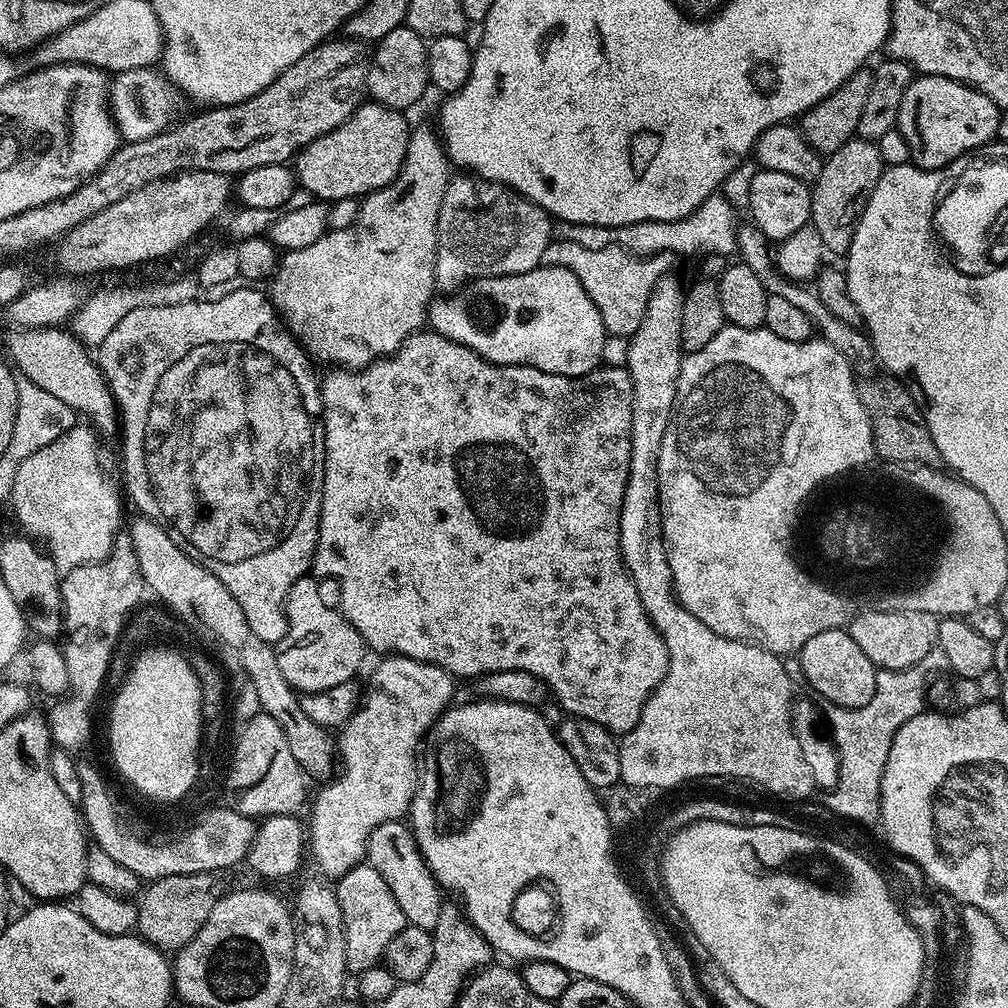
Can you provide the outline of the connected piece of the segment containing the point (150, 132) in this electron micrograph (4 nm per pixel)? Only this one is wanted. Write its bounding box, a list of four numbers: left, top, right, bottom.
[110,68,182,143]

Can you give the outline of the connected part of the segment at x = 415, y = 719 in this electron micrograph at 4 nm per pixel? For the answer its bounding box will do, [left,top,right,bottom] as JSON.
[310,655,457,878]

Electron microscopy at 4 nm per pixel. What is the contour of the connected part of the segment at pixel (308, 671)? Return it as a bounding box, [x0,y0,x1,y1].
[275,575,366,694]

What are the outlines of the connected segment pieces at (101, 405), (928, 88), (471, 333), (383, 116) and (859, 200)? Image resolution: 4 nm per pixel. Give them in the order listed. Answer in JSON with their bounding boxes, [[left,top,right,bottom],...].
[[4,327,118,433],[896,74,1002,168],[428,265,608,376],[294,102,410,202],[810,138,885,257]]

